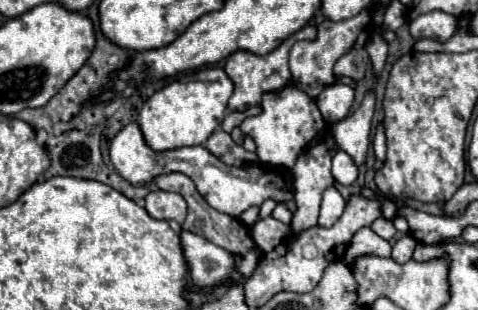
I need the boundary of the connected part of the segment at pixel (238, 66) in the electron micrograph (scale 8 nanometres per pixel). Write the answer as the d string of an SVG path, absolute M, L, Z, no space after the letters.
M305 26L301 28L299 32L295 32L293 36L289 36L279 48L275 48L273 52L265 54L265 56L255 56L251 52L235 52L227 58L225 62L225 74L231 78L231 82L235 84L235 92L233 96L229 98L229 110L237 110L237 112L245 112L247 108L251 106L257 106L261 104L261 96L265 92L273 92L277 88L285 88L291 84L291 72L289 72L289 64L287 64L287 56L289 56L289 50L291 46L297 42L297 40L309 40L309 38L315 38L317 30L315 26Z

